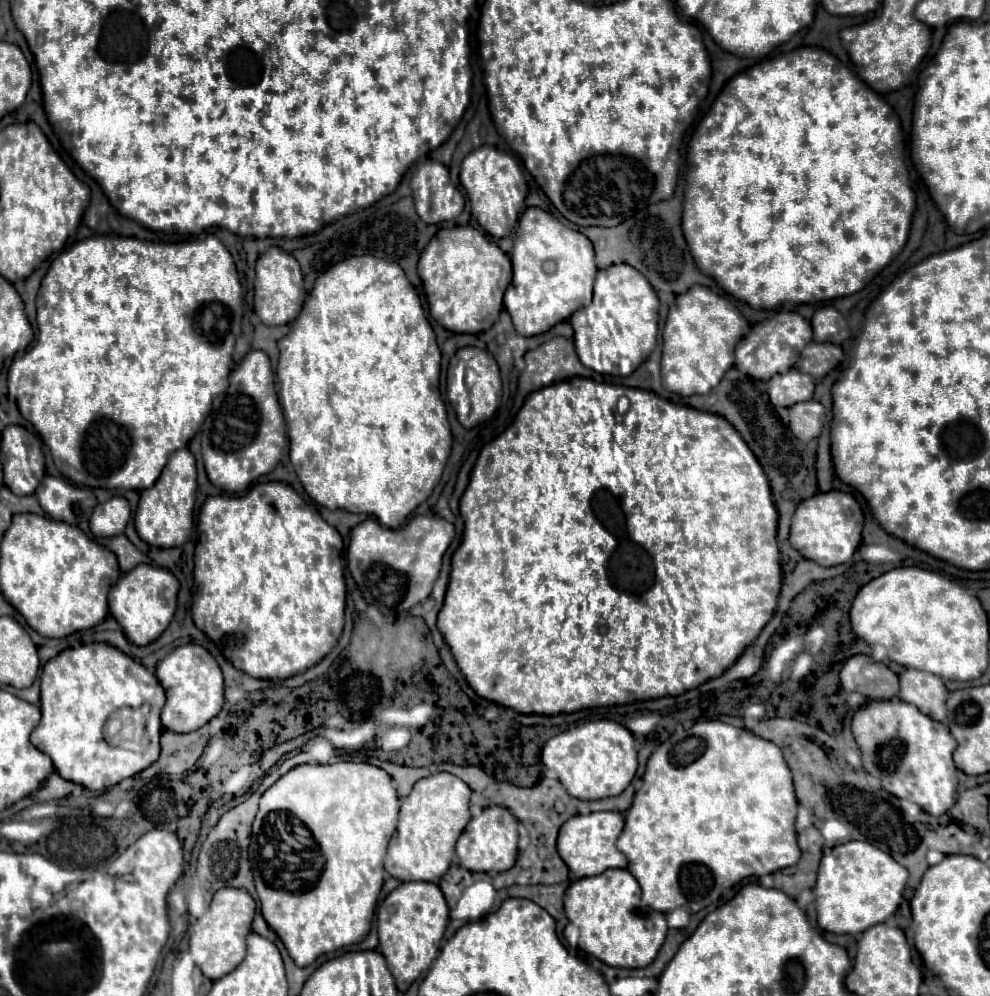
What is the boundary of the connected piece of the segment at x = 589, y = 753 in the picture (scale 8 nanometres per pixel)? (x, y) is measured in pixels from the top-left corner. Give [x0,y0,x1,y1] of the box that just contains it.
[541,719,638,800]

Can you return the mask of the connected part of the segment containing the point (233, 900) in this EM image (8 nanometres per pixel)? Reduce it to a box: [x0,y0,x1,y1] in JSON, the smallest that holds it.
[189,888,255,980]

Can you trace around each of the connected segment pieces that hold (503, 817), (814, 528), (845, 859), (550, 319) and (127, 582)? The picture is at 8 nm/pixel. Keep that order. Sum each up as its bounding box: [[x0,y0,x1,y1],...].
[[455,806,517,872],[789,490,863,566],[813,840,909,934],[503,208,597,336],[109,564,179,646]]

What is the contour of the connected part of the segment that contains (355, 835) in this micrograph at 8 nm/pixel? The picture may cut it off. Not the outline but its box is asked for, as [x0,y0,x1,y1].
[249,762,399,966]

